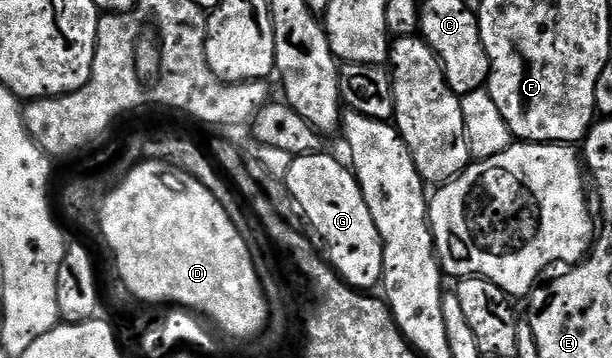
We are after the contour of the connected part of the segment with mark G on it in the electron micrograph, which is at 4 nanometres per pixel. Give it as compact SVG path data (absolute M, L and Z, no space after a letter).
M326 155L294 157L284 187L314 227L313 235L326 243L324 256L330 267L355 290L377 289L382 282L384 250L376 222L372 222L372 214L368 214L368 202L364 202L364 194L353 171L343 161L342 165L336 157Z

